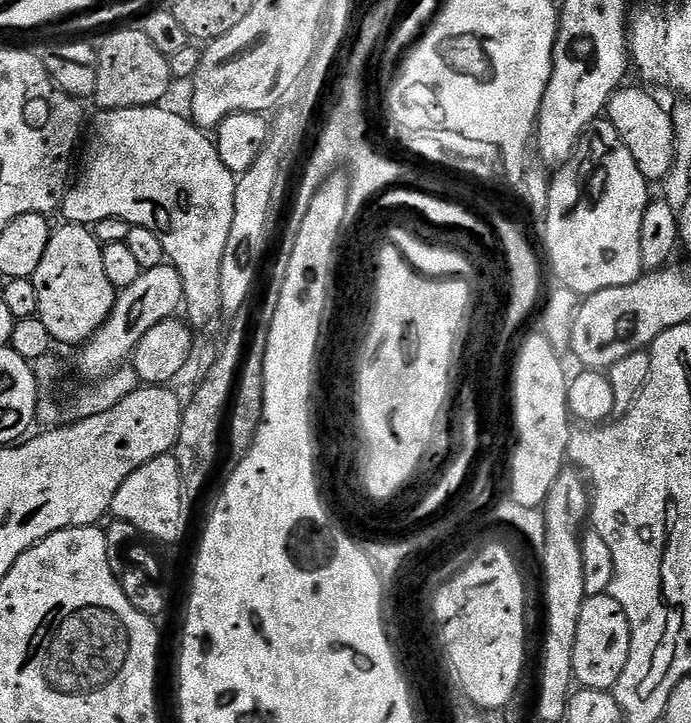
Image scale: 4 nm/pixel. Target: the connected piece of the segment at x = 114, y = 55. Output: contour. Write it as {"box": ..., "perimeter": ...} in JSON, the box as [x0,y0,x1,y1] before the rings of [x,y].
{"box":[94,26,174,110],"perimeter":[[[132,26],[109,31],[104,45],[99,45],[98,48],[100,61],[96,67],[98,82],[94,100],[95,103],[100,103],[99,107],[104,110],[159,105],[163,101],[160,99],[167,94],[168,87],[173,87],[174,84],[167,56],[160,53],[158,46],[154,46],[154,42],[150,42],[150,38],[146,38],[146,34],[139,27],[128,27]]]}

